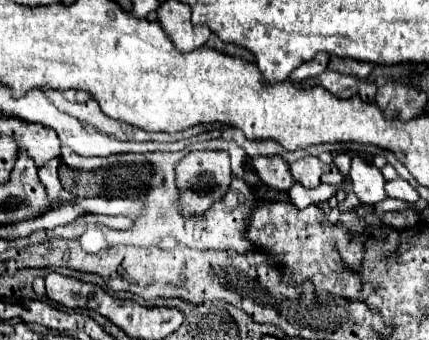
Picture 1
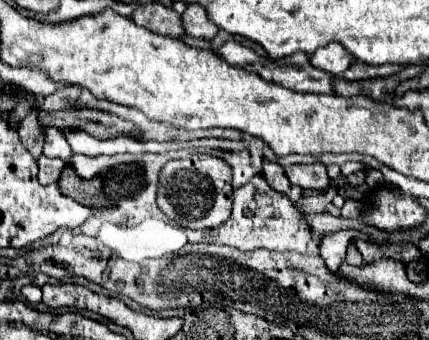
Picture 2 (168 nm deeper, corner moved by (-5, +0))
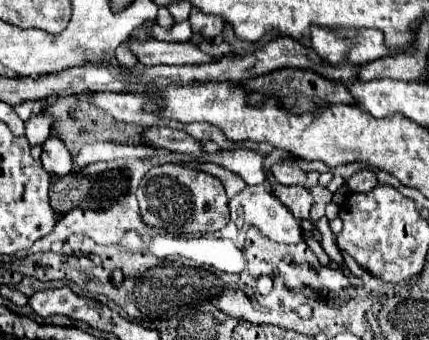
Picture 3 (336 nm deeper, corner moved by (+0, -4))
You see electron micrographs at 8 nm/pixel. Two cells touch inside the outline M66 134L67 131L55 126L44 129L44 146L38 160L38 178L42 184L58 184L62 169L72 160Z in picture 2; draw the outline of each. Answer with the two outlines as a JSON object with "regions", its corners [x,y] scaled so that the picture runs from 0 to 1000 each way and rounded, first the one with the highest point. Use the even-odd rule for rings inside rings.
{"regions":[[[[128,371],[103,379],[98,453],[114,465],[138,465],[154,482],[168,471],[168,447],[154,406],[156,385]]],[[[96,453],[89,471],[89,524],[98,541],[135,541],[145,497],[152,494],[149,474],[138,465],[114,465]]]]}

